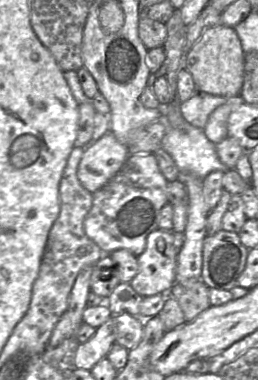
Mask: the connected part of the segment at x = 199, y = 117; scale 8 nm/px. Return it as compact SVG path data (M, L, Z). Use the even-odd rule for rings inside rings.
M196 89L189 100L180 104L180 112L190 125L204 129L210 114L226 102L225 97L214 96Z

